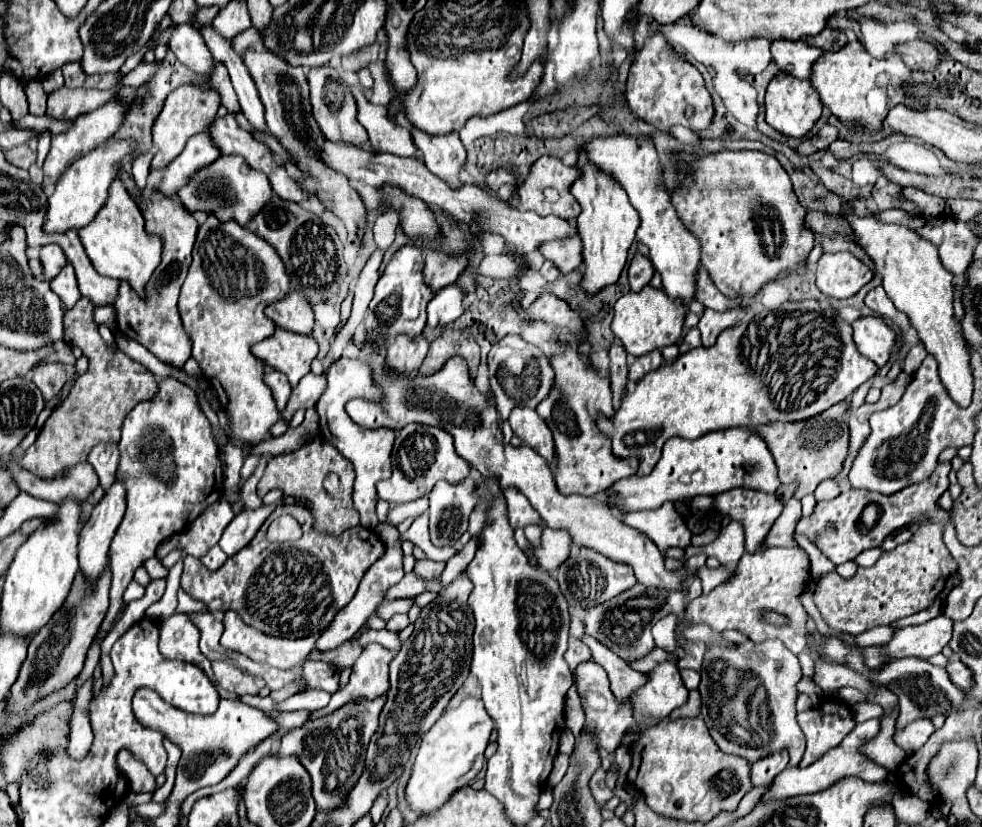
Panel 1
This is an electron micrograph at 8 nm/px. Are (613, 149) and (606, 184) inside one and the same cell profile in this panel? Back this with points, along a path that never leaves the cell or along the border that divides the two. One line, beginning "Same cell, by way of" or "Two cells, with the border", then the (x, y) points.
Two cells, with the border (585, 150), (587, 150), (587, 157), (590, 158), (593, 165), (599, 166), (599, 169), (610, 173), (621, 182), (629, 196), (629, 201)

